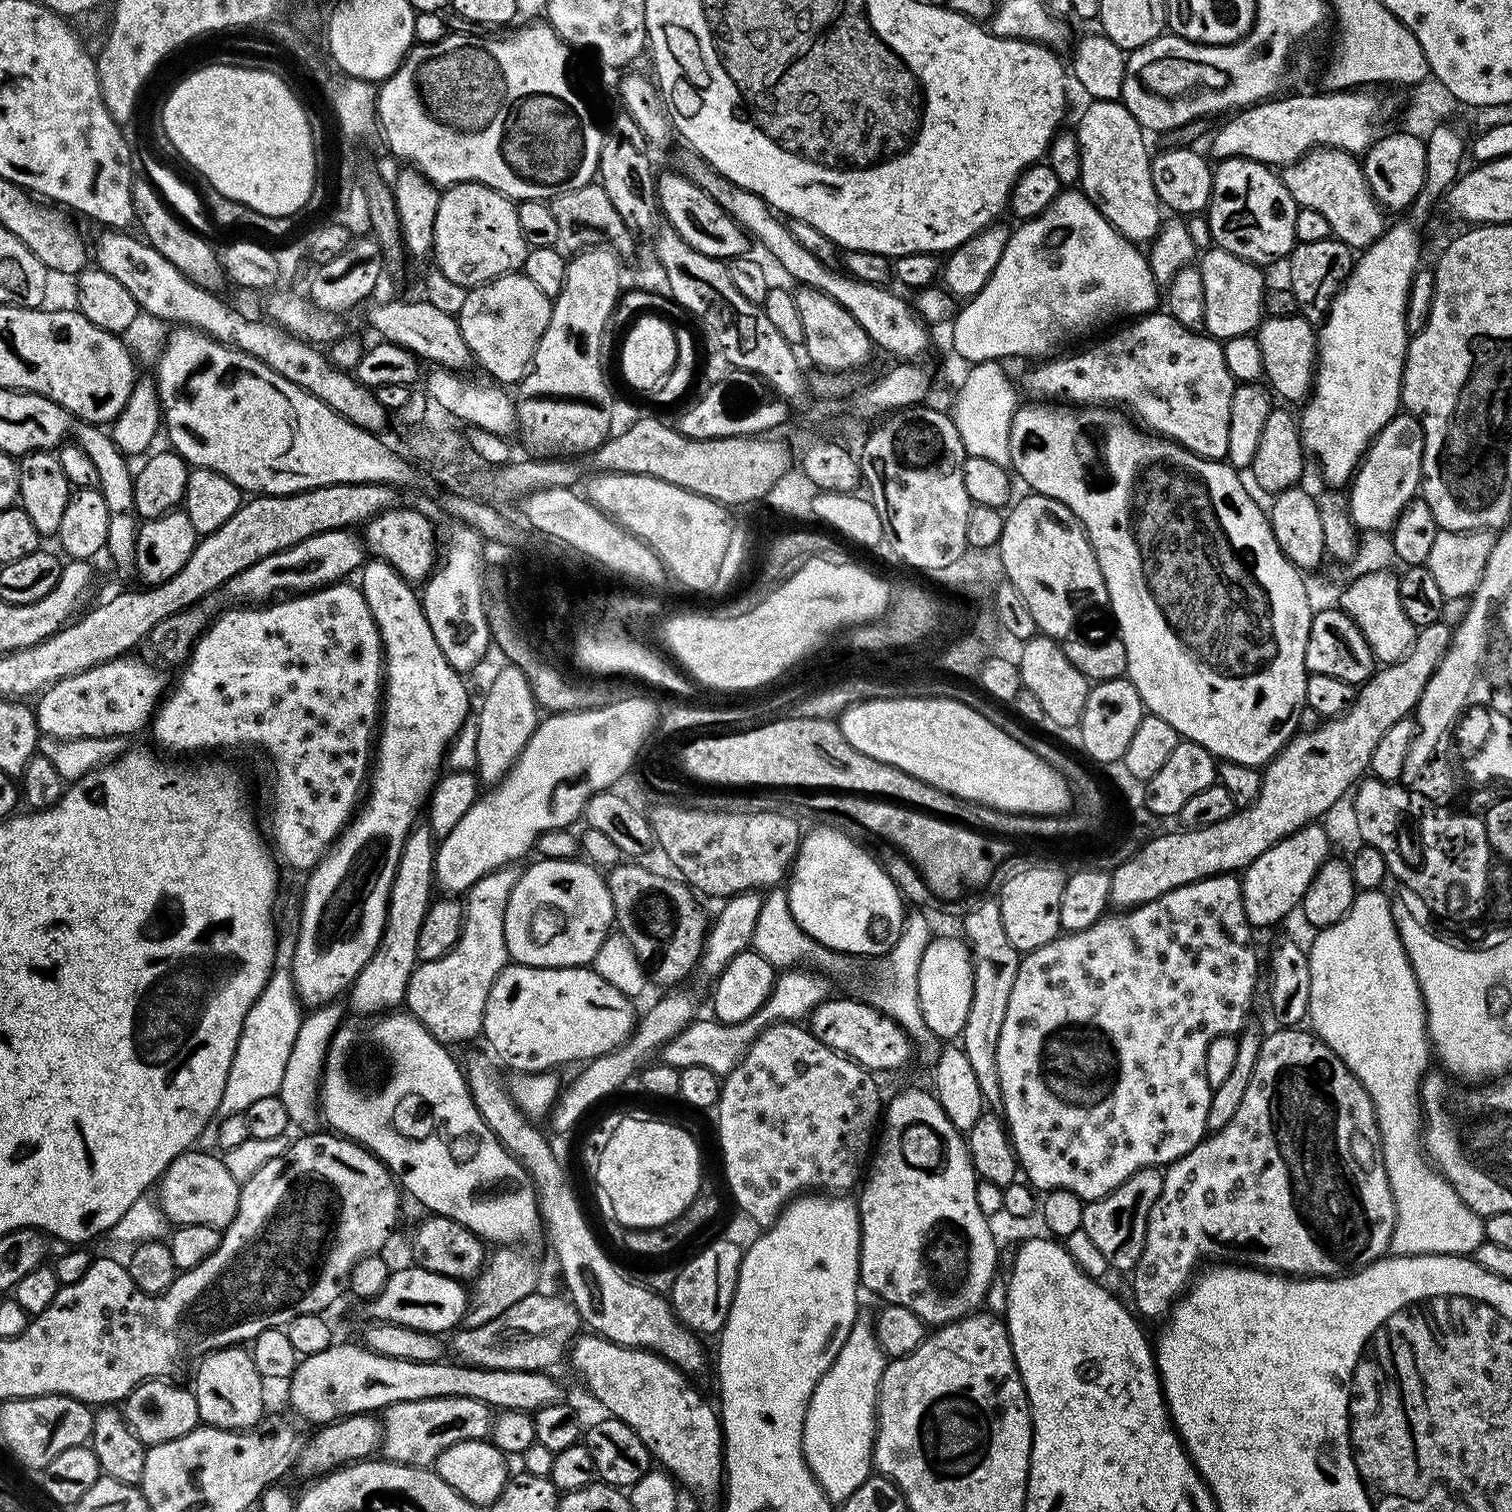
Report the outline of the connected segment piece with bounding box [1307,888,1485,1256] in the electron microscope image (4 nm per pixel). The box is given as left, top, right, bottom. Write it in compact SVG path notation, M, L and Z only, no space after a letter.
M1365 888L1357 891L1354 902L1350 906L1350 910L1346 910L1346 914L1338 922L1334 922L1334 926L1319 929L1315 933L1316 937L1312 940L1312 948L1307 949L1308 961L1310 962L1310 1002L1308 1003L1307 1019L1312 1020L1310 1024L1311 1031L1315 1032L1326 1046L1330 1046L1330 1050L1334 1050L1334 1054L1343 1064L1348 1067L1358 1078L1358 1082L1366 1090L1366 1094L1370 1098L1370 1102L1374 1106L1374 1114L1376 1115L1376 1125L1380 1131L1380 1152L1384 1156L1384 1165L1386 1166L1386 1174L1390 1182L1390 1190L1394 1198L1394 1206L1396 1207L1396 1221L1394 1222L1394 1234L1390 1238L1390 1252L1394 1256L1468 1256L1475 1253L1479 1244L1485 1243L1484 1239L1484 1220L1474 1210L1470 1210L1470 1206L1466 1206L1466 1202L1462 1202L1462 1198L1458 1198L1458 1194L1446 1177L1441 1176L1431 1163L1422 1153L1422 1109L1420 1107L1420 1081L1422 1077L1429 1071L1428 1056L1430 1060L1430 1041L1428 1039L1428 1020L1424 1016L1424 999L1420 993L1420 987L1416 981L1414 970L1408 961L1406 950L1400 941L1400 935L1396 929L1394 922L1394 914L1392 913L1392 900L1390 896L1384 893L1380 888Z

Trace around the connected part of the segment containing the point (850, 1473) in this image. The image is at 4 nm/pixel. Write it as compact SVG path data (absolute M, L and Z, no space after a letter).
M857 1315L854 1326L838 1350L838 1358L822 1374L808 1403L802 1446L808 1469L833 1502L843 1502L873 1475L872 1447L876 1437L876 1388L886 1357L876 1341L873 1321Z

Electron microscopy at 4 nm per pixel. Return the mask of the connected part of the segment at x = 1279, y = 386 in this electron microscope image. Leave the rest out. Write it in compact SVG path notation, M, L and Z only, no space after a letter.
M1269 315L1261 320L1254 335L1258 342L1258 350L1262 350L1262 362L1259 367L1264 371L1265 378L1263 377L1263 379L1266 381L1267 387L1279 399L1281 396L1282 399L1289 400L1289 402L1284 401L1289 405L1296 403L1299 405L1301 402L1307 401L1312 390L1312 381L1316 378L1318 332L1305 316L1291 315Z

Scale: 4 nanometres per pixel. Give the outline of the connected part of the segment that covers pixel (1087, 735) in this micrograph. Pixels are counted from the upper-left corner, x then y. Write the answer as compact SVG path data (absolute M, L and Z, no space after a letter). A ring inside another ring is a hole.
M1119 678L1093 683L1088 689L1086 706L1078 725L1080 744L1085 754L1100 764L1123 761L1126 746L1130 746L1130 738L1134 738L1134 730L1138 730L1138 722L1142 722L1145 714L1142 698L1131 680Z

